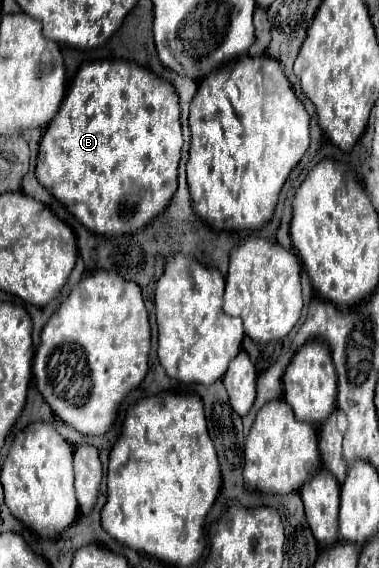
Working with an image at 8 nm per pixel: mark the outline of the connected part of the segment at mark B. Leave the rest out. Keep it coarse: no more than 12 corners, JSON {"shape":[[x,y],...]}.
{"shape":[[85,63],[37,179],[91,233],[163,213],[183,145],[175,87]]}

